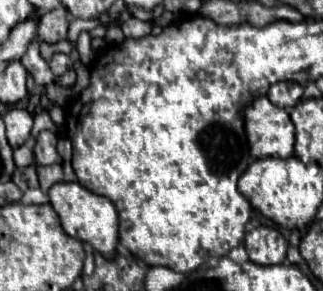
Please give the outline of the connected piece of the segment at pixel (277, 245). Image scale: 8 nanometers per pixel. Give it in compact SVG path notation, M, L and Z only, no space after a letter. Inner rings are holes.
M266 225L256 227L254 231L246 233L244 245L250 261L258 265L278 265L284 263L286 259L288 243L274 227L266 227Z

